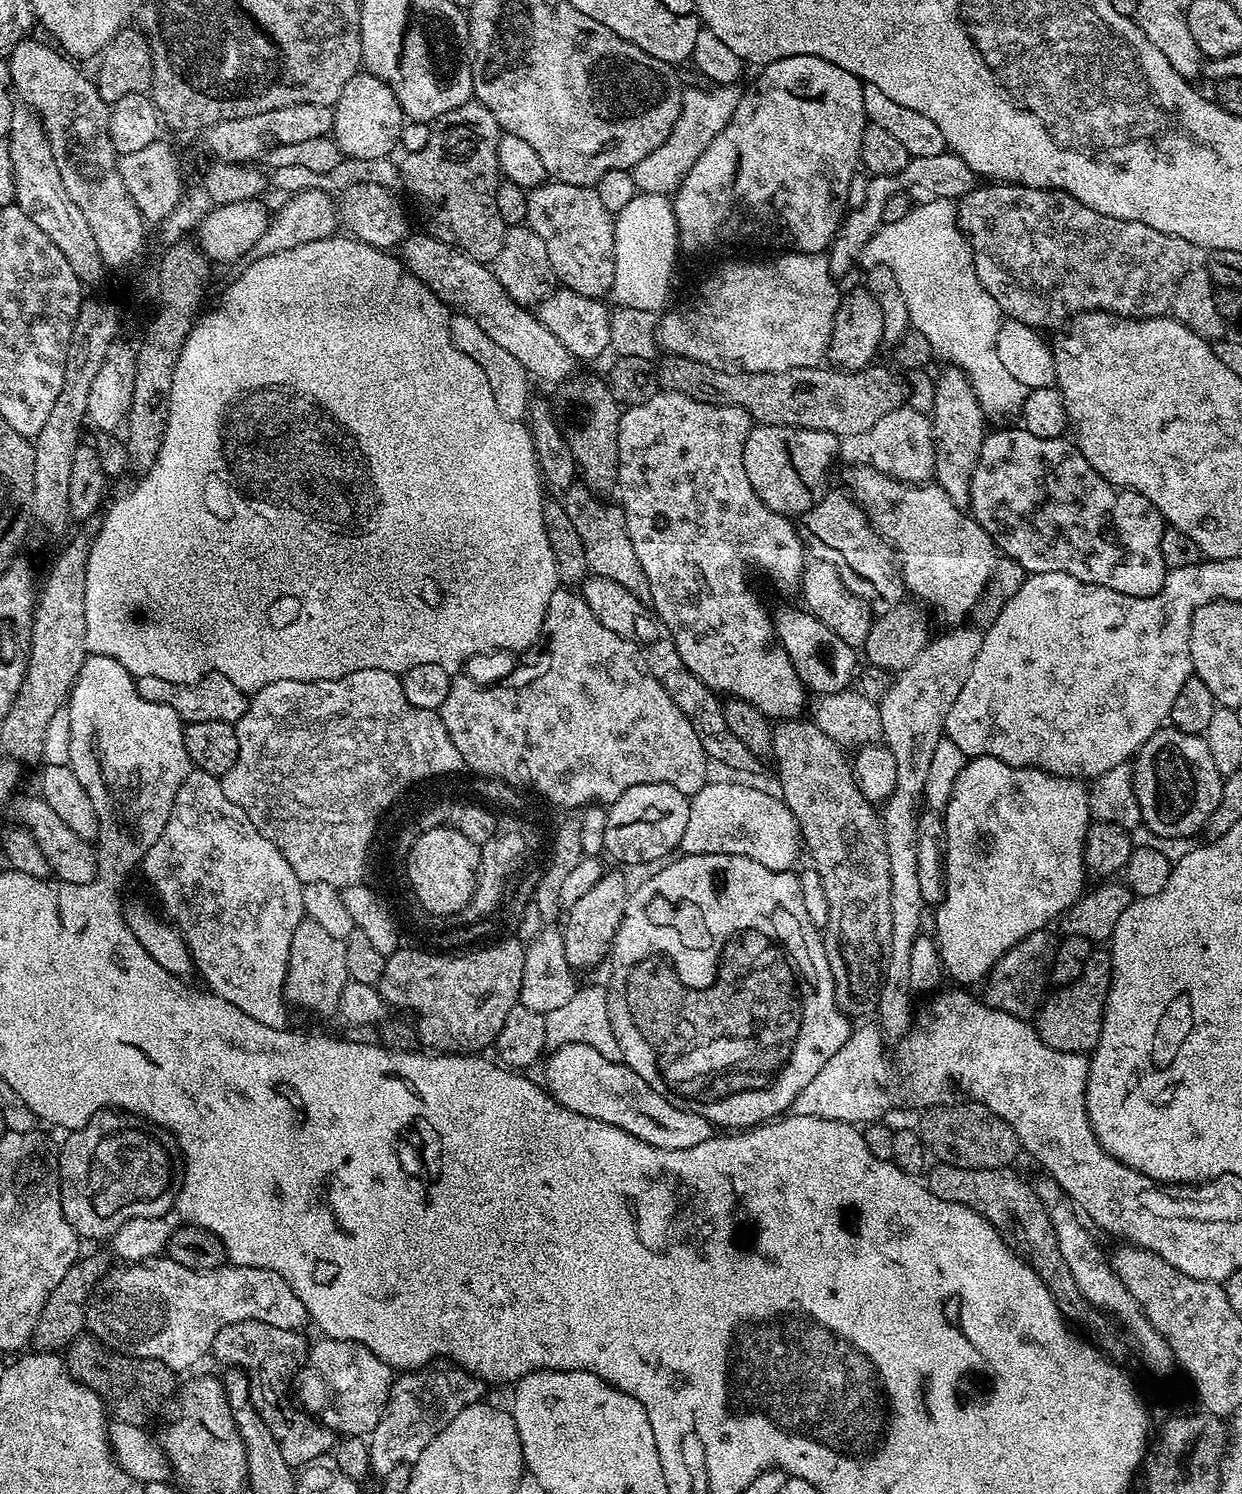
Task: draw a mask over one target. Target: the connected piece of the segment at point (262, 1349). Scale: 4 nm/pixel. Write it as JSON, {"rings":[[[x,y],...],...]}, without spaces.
{"rings":[[[234,1322],[230,1326],[222,1326],[222,1330],[218,1330],[218,1334],[212,1343],[211,1355],[217,1356],[222,1363],[228,1364],[233,1369],[245,1372],[250,1382],[250,1390],[252,1391],[252,1404],[258,1410],[258,1414],[262,1418],[262,1422],[266,1422],[266,1426],[270,1426],[270,1434],[274,1434],[274,1438],[278,1442],[278,1450],[282,1450],[282,1458],[286,1458],[286,1462],[293,1470],[303,1469],[305,1466],[315,1464],[321,1458],[333,1451],[334,1434],[329,1428],[324,1427],[319,1420],[313,1418],[309,1413],[302,1410],[302,1418],[298,1422],[292,1422],[294,1426],[290,1428],[282,1428],[280,1420],[270,1412],[268,1404],[266,1404],[266,1392],[268,1392],[268,1382],[262,1380],[262,1386],[256,1386],[256,1362],[260,1362],[258,1356],[268,1356],[266,1364],[262,1364],[262,1370],[266,1374],[280,1374],[286,1376],[286,1380],[295,1381],[298,1373],[303,1369],[310,1347],[309,1341],[306,1342],[300,1337],[299,1331],[291,1332],[290,1330],[282,1330],[278,1326],[266,1326],[266,1322]]]}

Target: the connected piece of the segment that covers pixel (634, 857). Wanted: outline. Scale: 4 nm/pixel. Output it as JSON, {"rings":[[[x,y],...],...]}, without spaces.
{"rings":[[[635,784],[616,800],[611,801],[605,818],[605,853],[624,864],[648,864],[659,856],[667,857],[671,848],[680,848],[680,840],[686,830],[689,797],[684,796],[669,784]]]}

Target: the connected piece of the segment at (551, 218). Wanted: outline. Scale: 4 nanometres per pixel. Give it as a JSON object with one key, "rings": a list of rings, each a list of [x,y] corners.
{"rings":[[[545,182],[531,189],[527,196],[526,224],[542,238],[553,277],[559,283],[561,280],[567,291],[593,298],[607,297],[615,282],[614,216],[602,206],[602,198],[598,198],[595,187]]]}

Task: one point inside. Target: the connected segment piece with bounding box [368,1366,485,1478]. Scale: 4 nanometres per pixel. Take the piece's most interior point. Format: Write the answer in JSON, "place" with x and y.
{"place":[420,1404]}

